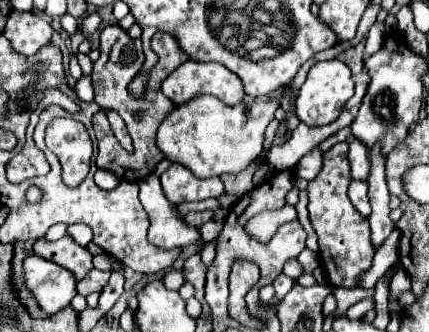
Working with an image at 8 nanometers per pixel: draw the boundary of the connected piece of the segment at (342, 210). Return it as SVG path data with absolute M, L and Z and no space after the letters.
M338 143L324 153L322 171L308 183L308 211L312 227L318 235L318 255L326 279L332 287L358 287L364 271L370 269L374 257L374 245L370 241L368 221L350 205L348 185L350 185L350 165L348 165L348 145Z

